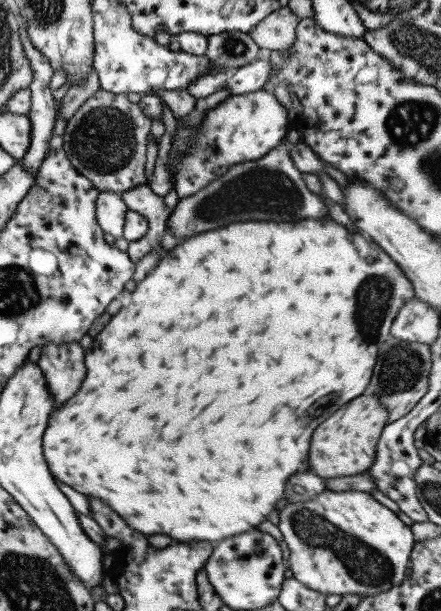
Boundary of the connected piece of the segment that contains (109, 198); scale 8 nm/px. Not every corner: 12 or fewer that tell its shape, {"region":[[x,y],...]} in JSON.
{"region":[[101,191],[95,221],[102,232],[122,237],[127,211],[121,195]]}

